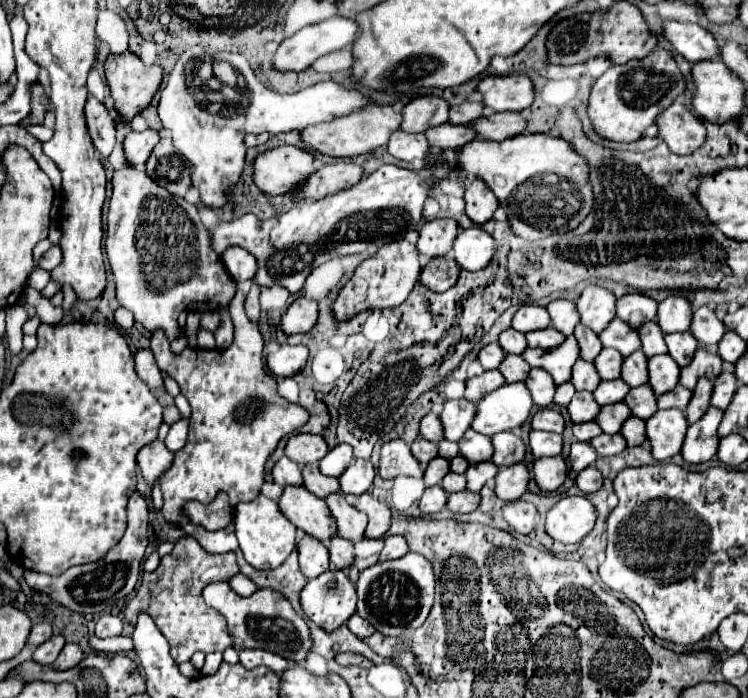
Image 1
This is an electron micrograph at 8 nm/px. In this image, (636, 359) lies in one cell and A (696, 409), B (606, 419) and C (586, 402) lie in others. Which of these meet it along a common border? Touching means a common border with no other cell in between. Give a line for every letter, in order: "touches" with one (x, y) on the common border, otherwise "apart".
A: apart
B: apart
C: apart

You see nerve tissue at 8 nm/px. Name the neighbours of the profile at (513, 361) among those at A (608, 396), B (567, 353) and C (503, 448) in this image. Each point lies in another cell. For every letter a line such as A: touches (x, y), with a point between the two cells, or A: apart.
A: apart
B: touches (526, 361)
C: apart

